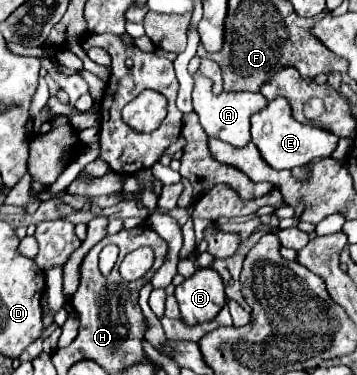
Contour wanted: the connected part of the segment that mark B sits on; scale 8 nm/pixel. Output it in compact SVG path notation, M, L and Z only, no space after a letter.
M198 269L190 279L176 287L174 297L186 325L212 321L226 303L222 279L214 269Z

